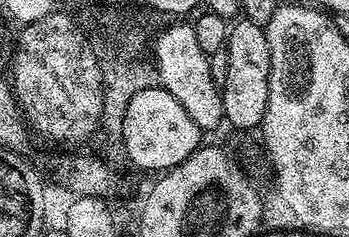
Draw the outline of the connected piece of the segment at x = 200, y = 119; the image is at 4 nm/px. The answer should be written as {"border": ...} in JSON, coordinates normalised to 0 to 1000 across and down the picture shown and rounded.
{"border":[[[496,89],[487,97],[496,101],[461,152],[453,143],[444,165],[444,198],[450,181],[447,329],[456,338],[458,363],[470,367],[479,392],[490,392],[490,409],[501,409],[501,426],[513,426],[513,443],[524,443],[524,460],[536,460],[536,494],[547,494],[547,511],[559,511],[559,527],[570,527],[579,557],[599,561],[607,536],[636,532],[645,498],[645,464],[633,422],[633,371],[616,359],[616,342],[605,325],[599,236],[582,224],[582,207],[570,207],[570,173],[559,156],[550,93]]]}

